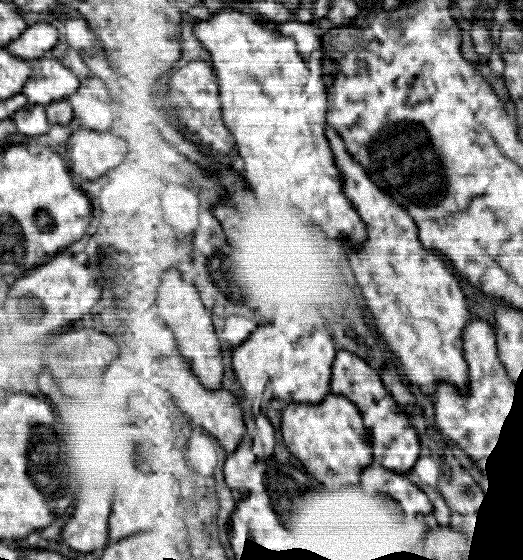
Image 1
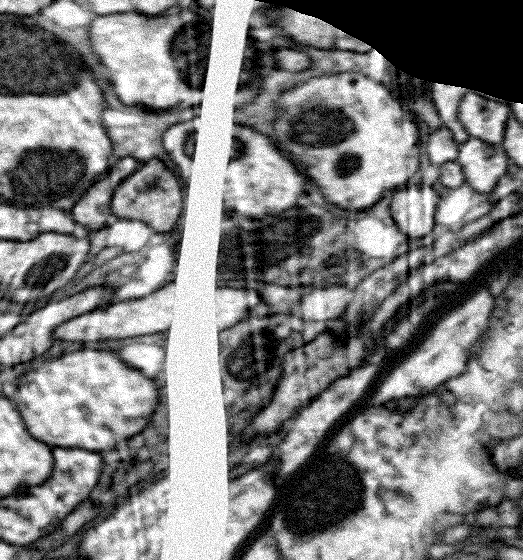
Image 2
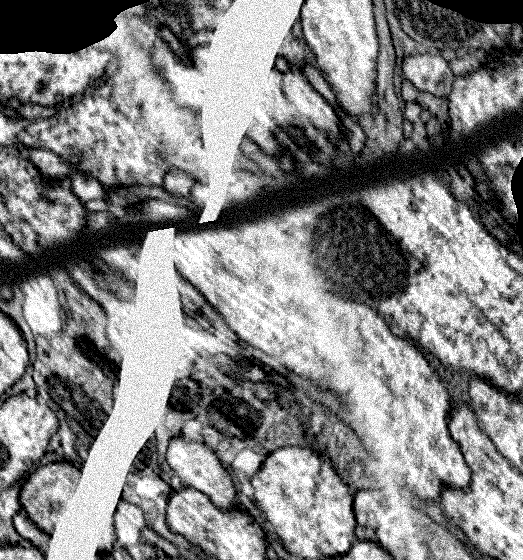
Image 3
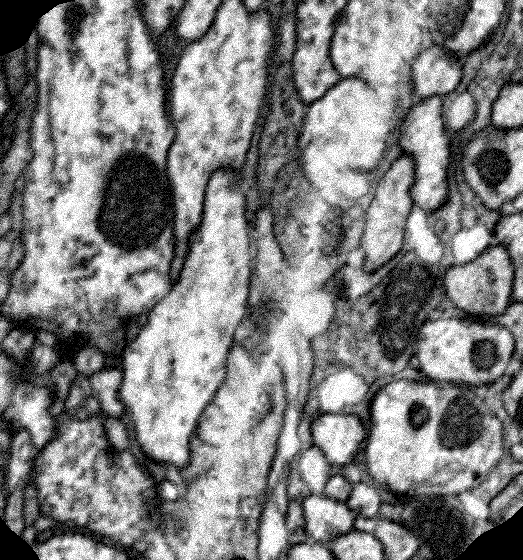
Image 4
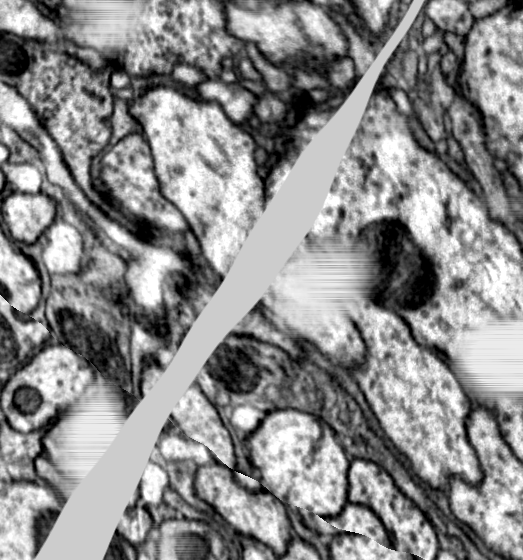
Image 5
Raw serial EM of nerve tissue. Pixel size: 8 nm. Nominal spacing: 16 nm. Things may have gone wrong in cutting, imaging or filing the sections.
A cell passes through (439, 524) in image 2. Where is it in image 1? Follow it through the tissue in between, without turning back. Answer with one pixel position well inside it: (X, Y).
(467, 48)

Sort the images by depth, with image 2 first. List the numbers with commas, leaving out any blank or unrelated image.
2, 1, 4, 5, 3

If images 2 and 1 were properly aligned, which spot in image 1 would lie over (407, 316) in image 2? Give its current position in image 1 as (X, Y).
(195, 130)

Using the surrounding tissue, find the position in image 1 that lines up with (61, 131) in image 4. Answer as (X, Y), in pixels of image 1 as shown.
(510, 173)

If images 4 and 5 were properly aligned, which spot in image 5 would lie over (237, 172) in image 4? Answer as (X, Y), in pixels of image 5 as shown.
(349, 365)

